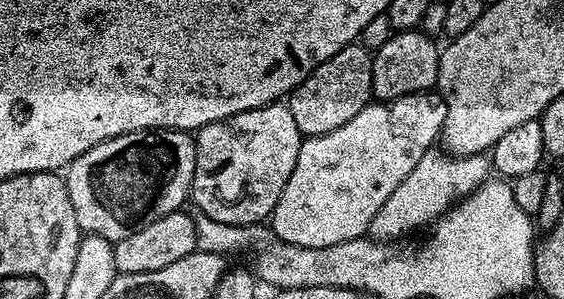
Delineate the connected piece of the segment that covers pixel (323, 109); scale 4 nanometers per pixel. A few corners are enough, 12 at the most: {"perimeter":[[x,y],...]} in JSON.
{"perimeter":[[350,43],[288,96],[304,137],[372,102],[372,52]]}

